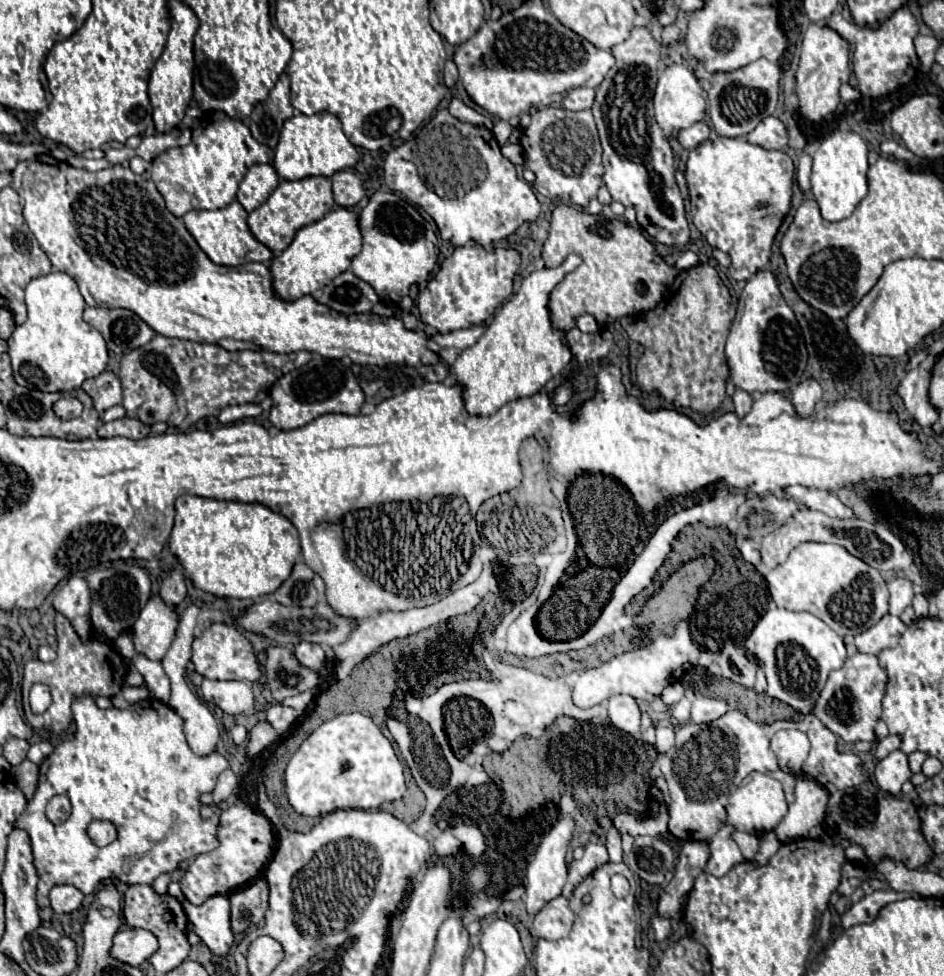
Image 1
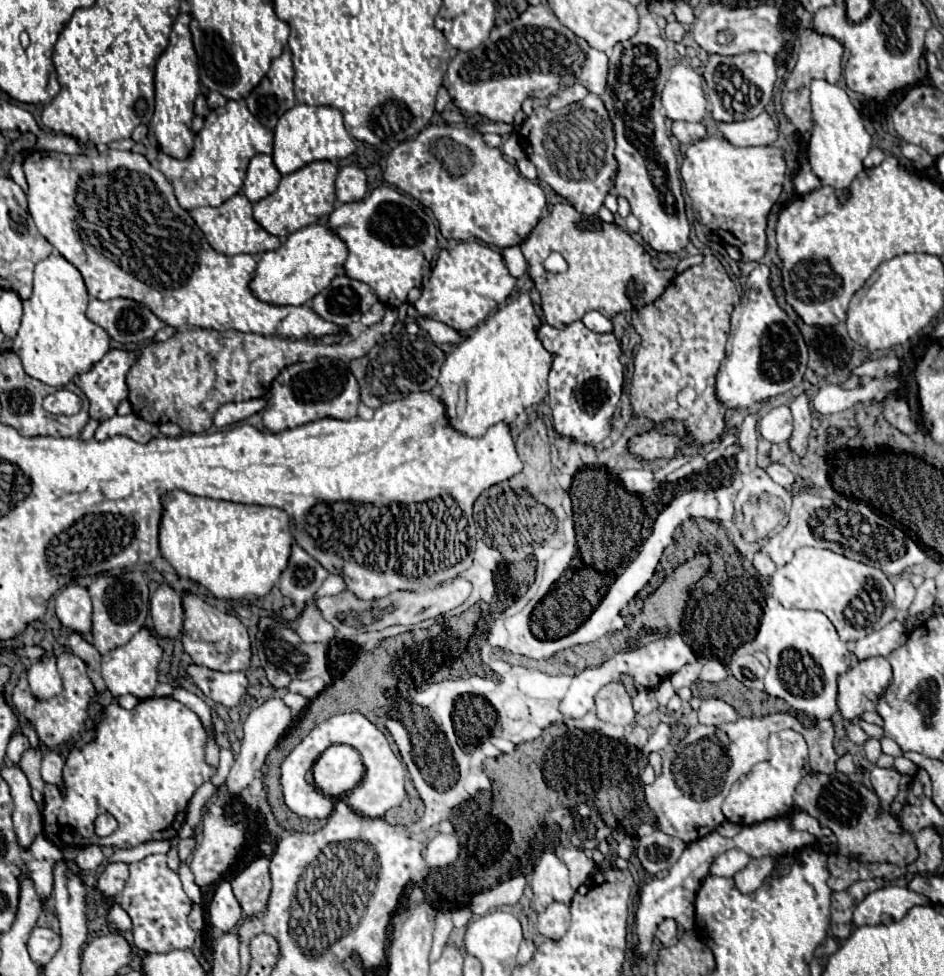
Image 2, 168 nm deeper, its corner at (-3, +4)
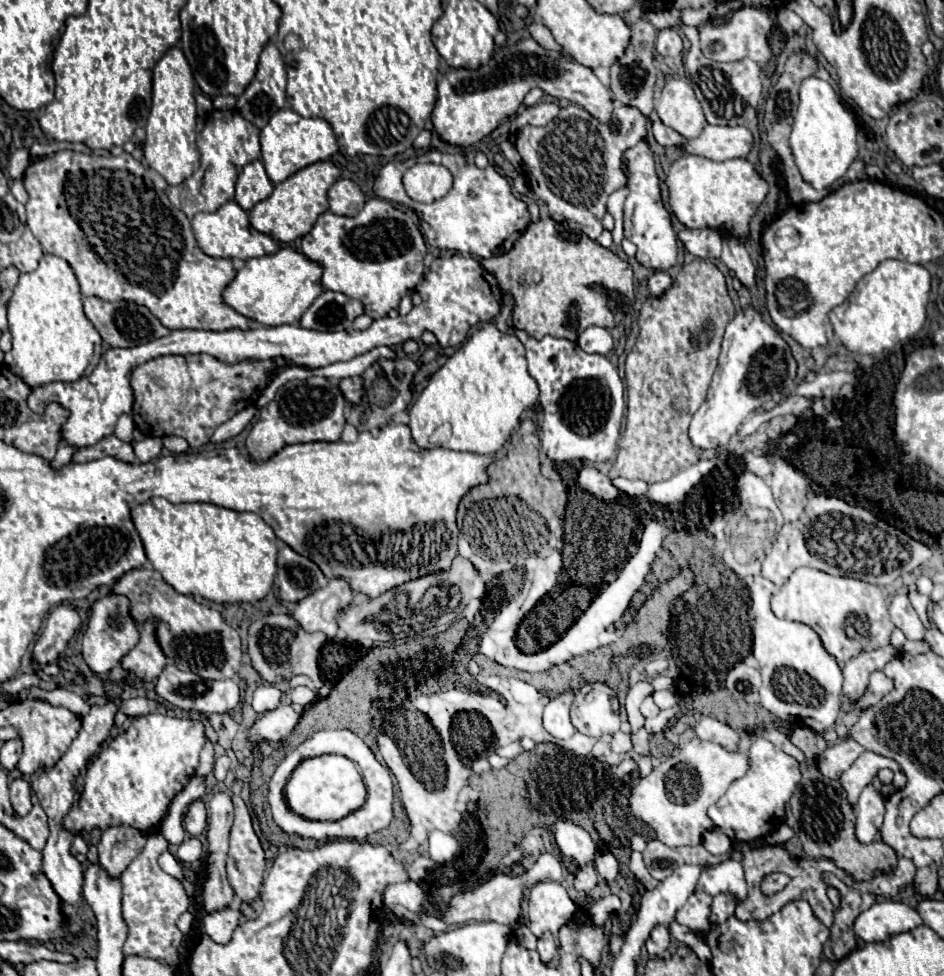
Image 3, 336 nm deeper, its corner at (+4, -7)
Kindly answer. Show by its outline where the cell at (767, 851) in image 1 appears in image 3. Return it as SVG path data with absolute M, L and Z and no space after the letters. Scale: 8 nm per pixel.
M718 894L712 898L712 906L710 906L710 924L718 926L722 922L726 922L730 916L734 916L734 908L736 908L738 900L734 896L728 894Z

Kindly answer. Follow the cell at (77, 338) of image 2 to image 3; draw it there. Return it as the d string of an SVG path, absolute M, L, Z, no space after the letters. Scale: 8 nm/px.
M44 254L34 272L20 274L18 284L8 300L8 324L12 332L12 350L6 354L6 364L28 386L48 382L76 382L80 376L89 375L103 354L103 340L82 310L80 286L70 264L54 254Z

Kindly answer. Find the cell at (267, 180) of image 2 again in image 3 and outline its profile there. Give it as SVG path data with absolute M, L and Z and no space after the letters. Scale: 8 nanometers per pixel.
M260 160L246 164L236 182L236 202L244 210L252 210L260 200L266 200L274 190L274 184L266 176L266 170Z

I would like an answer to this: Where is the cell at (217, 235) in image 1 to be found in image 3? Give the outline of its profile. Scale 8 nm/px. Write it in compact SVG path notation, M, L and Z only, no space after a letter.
M234 200L226 202L212 214L196 214L192 218L192 230L196 236L198 246L214 258L240 258L240 260L250 260L250 258L260 258L264 254L274 254L278 252L278 242L272 240L268 234L262 234L250 226L248 212L242 210Z

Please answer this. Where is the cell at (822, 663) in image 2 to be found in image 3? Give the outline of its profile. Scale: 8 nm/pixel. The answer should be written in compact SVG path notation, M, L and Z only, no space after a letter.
M760 580L760 588L750 592L752 654L760 662L762 672L760 704L780 720L810 726L822 734L834 726L840 710L842 670L836 660L828 656L812 628L800 622L776 618L770 608L770 594L766 596L760 590L772 590L772 582Z

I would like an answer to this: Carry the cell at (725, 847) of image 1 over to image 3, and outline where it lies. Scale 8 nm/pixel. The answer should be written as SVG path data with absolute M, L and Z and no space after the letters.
M726 860L716 868L704 870L698 880L698 888L706 894L734 894L740 902L744 902L748 896L742 864L736 860Z

